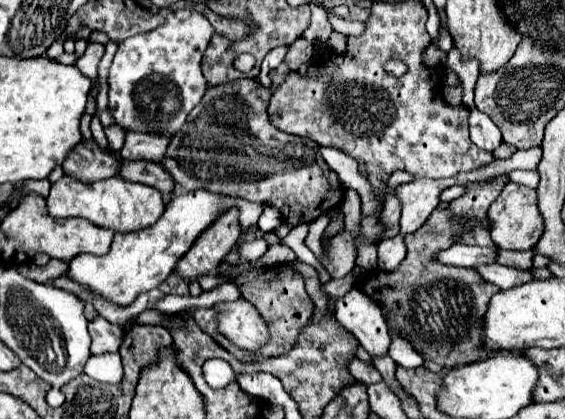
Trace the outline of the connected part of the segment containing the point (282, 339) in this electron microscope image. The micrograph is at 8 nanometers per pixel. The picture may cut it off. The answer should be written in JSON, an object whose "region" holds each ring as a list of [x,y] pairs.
{"region":[[[223,261],[219,265],[219,275],[227,277],[229,283],[237,285],[241,291],[241,297],[255,303],[259,313],[263,313],[267,323],[271,323],[271,345],[267,345],[267,349],[261,349],[259,353],[255,353],[255,357],[237,357],[237,359],[243,363],[249,363],[249,361],[261,361],[261,359],[271,359],[271,357],[289,353],[295,347],[301,329],[311,323],[313,313],[315,313],[315,303],[311,301],[311,297],[305,291],[303,275],[287,263],[251,267],[251,263],[245,263],[245,261],[229,265],[227,269],[225,269],[225,261]]]}

